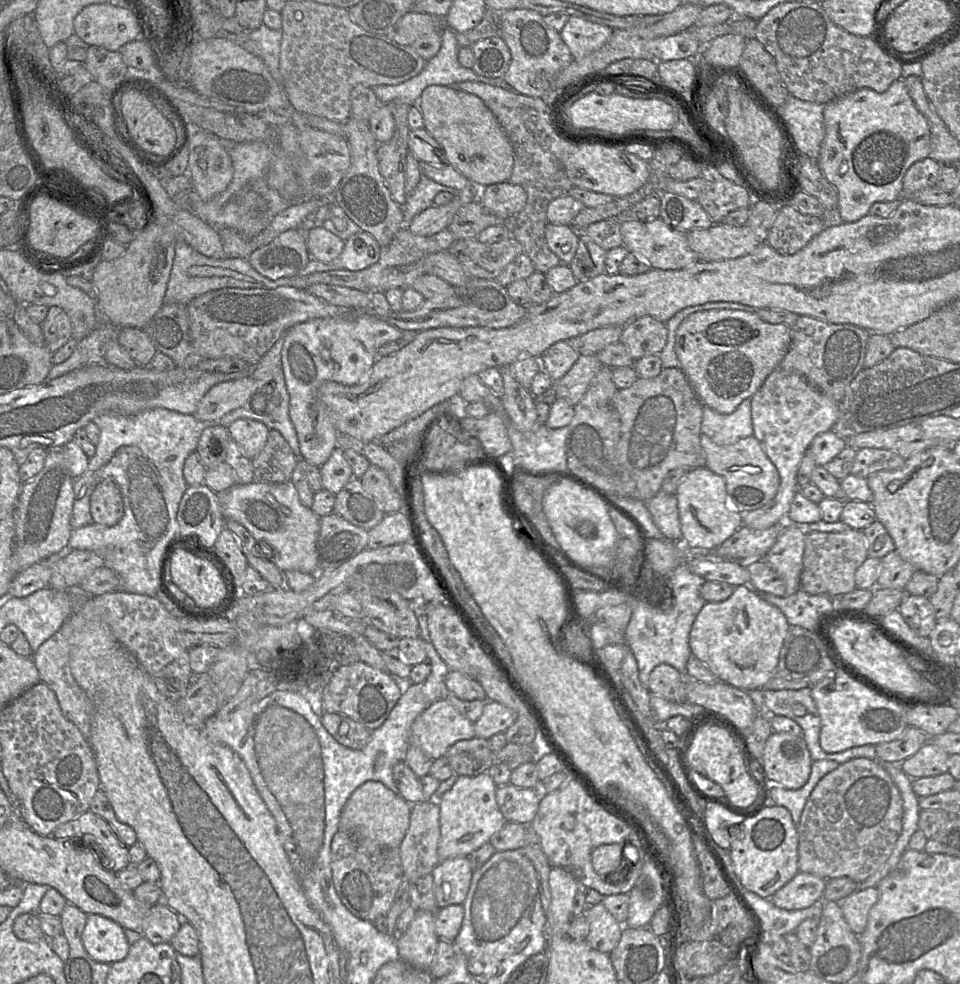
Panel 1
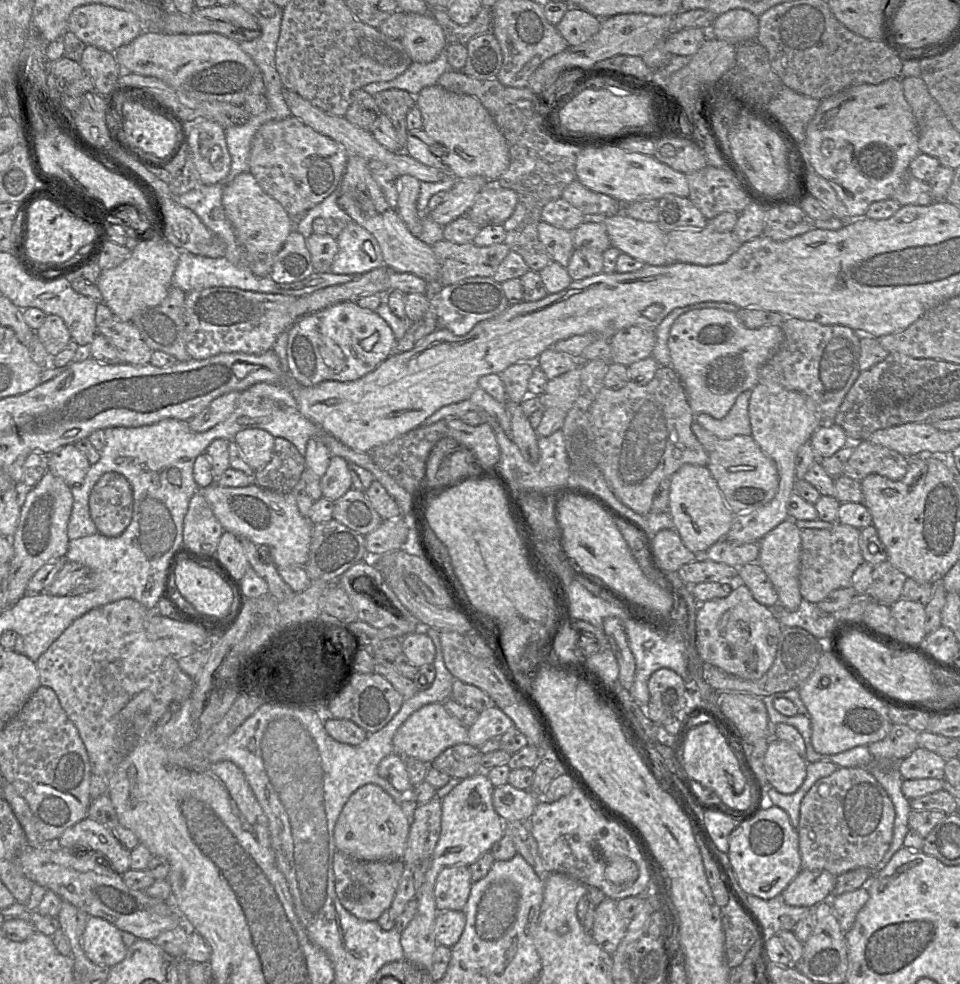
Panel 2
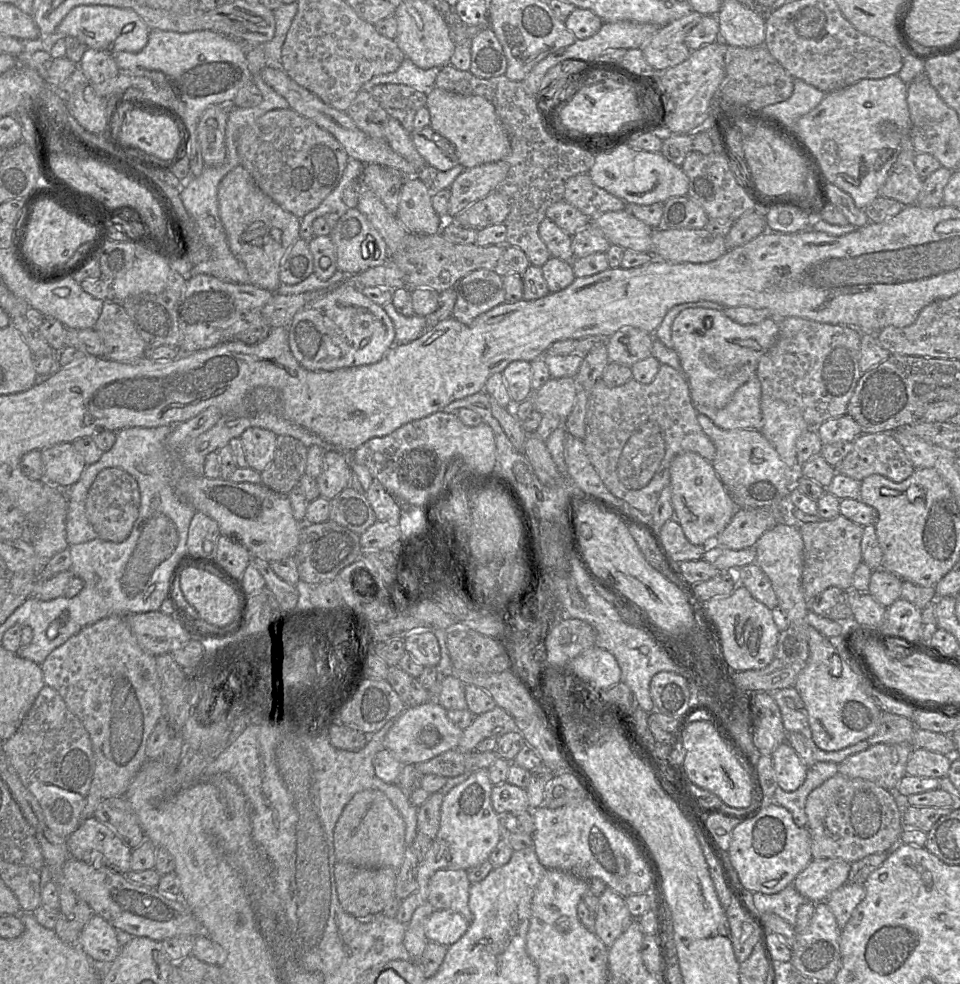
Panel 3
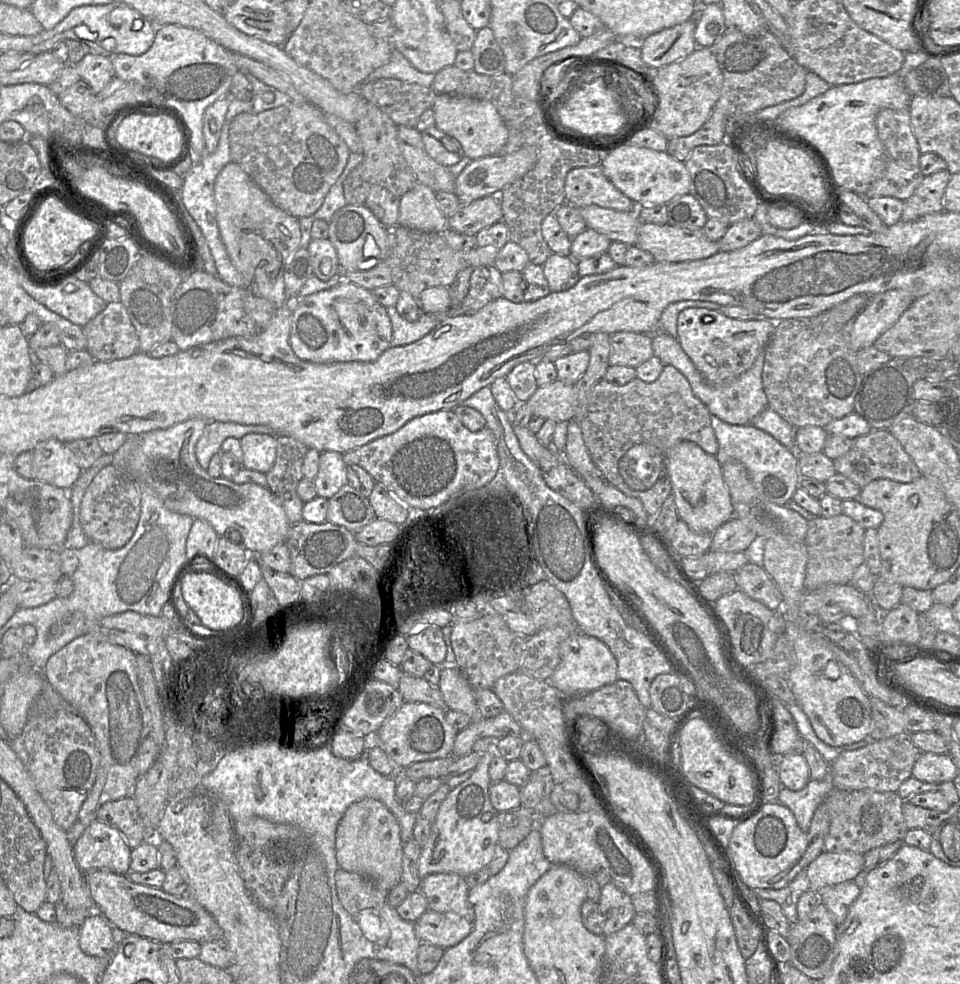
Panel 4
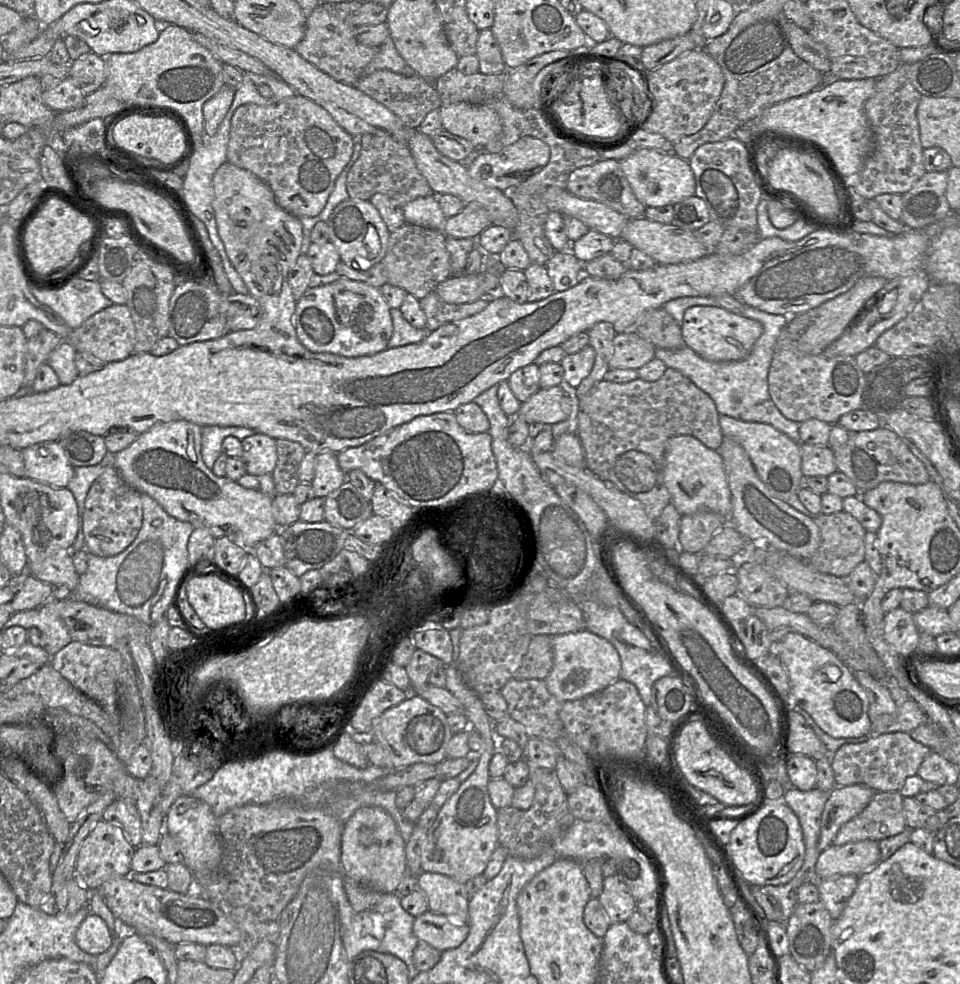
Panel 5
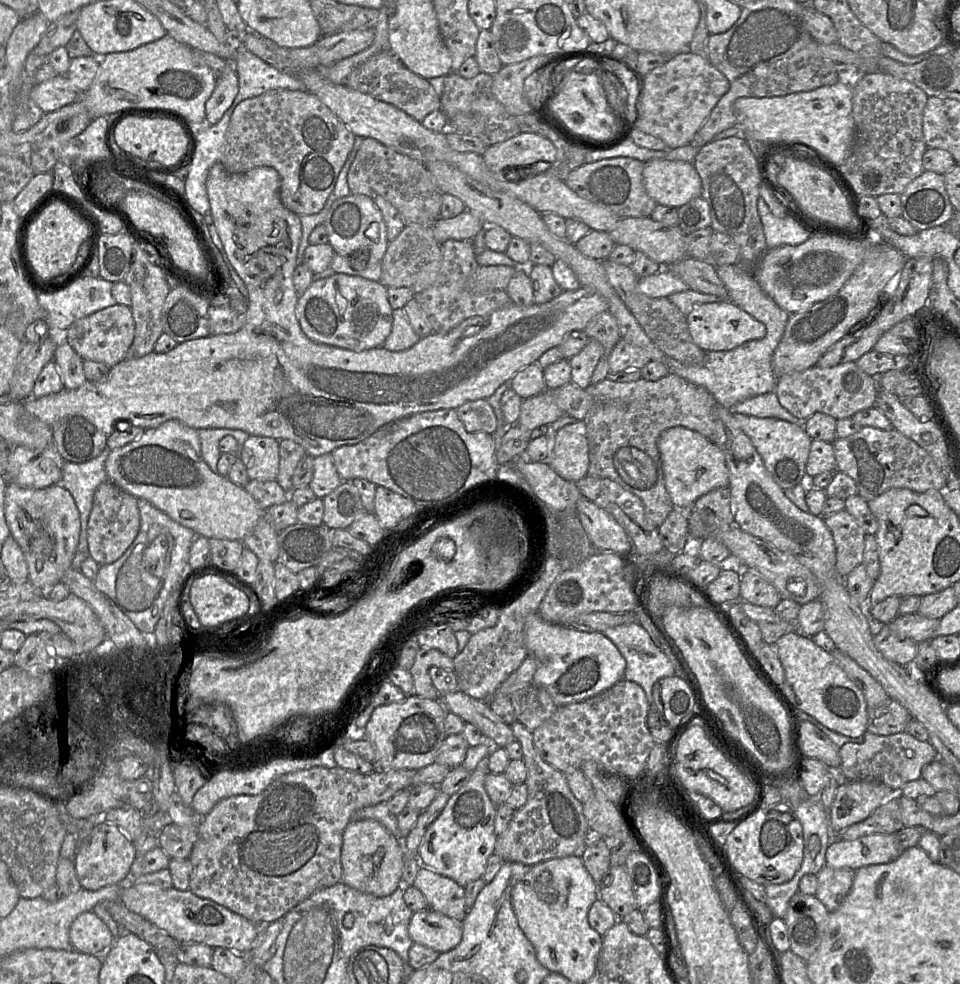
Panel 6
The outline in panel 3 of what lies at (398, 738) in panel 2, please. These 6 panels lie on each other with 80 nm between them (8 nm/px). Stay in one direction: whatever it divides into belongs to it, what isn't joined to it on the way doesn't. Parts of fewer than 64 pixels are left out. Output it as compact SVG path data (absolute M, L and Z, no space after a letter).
M436 700L405 709L384 738L384 749L403 765L423 763L458 747L463 730L447 717L447 710Z

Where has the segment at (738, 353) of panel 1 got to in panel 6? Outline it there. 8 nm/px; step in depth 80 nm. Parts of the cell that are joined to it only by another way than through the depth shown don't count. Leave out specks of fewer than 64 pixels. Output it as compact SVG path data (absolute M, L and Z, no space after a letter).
M719 300L695 306L687 315L687 325L694 343L705 352L732 350L747 341L762 339L766 334L763 323L730 300Z

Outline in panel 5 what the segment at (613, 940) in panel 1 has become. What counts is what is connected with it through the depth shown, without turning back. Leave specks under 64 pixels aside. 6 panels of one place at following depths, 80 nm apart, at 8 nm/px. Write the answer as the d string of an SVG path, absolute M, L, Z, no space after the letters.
M617 874L604 878L599 901L611 925L626 922L636 910L638 902L633 898L628 886Z

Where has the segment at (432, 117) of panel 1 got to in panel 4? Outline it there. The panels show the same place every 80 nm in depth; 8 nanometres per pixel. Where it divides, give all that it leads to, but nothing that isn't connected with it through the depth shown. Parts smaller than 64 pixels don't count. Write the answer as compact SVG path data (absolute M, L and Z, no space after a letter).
M437 94L431 108L435 127L455 138L462 146L464 156L472 160L501 153L508 141L508 129L496 107L487 100L448 94Z

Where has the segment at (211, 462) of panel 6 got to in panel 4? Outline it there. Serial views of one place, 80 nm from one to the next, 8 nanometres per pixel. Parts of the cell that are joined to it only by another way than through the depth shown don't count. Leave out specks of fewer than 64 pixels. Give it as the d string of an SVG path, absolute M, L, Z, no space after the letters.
M209 421L195 446L195 455L200 466L207 470L214 454L221 450L222 443L229 437L239 440L249 433L270 434L277 432L265 425L243 425L232 422Z

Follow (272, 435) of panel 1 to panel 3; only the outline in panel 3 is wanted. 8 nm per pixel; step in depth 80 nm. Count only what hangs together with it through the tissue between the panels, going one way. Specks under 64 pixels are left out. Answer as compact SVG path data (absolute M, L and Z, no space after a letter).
M287 435L276 437L274 459L260 473L261 484L279 494L288 494L305 474L308 447Z

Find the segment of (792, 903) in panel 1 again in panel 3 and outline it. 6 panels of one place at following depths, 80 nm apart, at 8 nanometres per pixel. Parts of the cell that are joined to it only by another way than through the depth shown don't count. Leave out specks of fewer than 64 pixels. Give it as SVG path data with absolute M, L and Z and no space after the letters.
M812 859L797 875L793 886L807 901L825 902L832 892L847 883L850 869L851 863L842 859Z

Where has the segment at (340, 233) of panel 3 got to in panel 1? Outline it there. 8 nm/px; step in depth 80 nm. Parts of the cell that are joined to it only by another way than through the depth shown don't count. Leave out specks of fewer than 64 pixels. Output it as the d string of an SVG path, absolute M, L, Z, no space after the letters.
M362 230L361 232L354 234L345 240L344 248L338 258L331 263L317 265L315 271L338 269L360 271L374 265L378 261L379 255L376 253L371 255L370 251L366 249L367 245L362 243L361 239L358 238L358 236L364 232L367 233L366 231Z

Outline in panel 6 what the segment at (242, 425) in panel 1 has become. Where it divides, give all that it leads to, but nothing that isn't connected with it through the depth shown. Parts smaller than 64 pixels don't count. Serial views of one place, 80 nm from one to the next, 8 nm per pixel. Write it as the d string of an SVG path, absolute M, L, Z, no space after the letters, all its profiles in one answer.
M250 436L241 446L238 458L250 480L276 480L279 471L279 441L275 438Z

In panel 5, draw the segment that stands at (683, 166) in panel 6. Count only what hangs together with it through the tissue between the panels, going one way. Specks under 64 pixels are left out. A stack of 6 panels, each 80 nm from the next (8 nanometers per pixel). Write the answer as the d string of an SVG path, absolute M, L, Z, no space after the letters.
M636 148L619 162L634 195L645 207L674 205L695 195L695 178L688 160L684 160L673 153Z

